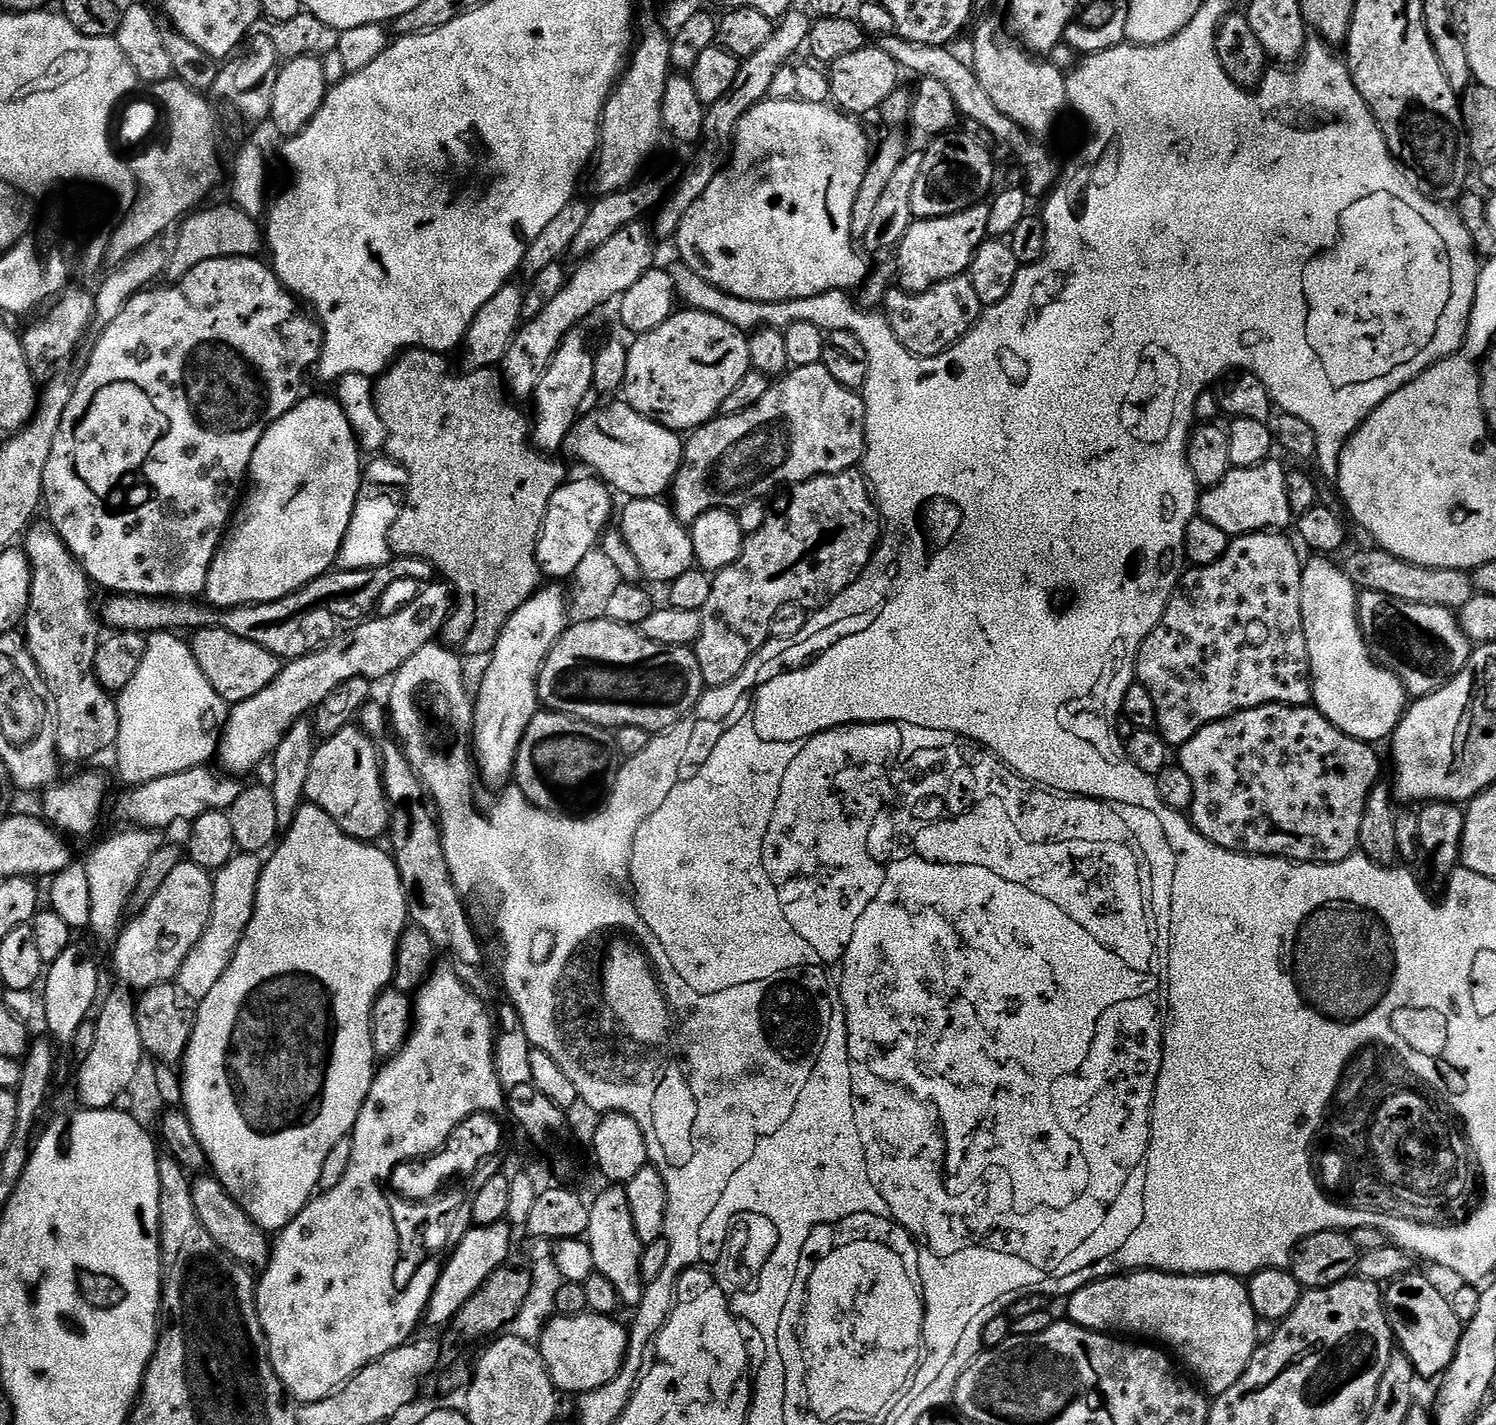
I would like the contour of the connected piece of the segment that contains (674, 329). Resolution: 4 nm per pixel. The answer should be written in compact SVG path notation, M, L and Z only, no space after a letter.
M673 311L662 326L631 341L622 400L647 420L688 434L707 424L727 405L752 363L745 333L709 312L683 311Z

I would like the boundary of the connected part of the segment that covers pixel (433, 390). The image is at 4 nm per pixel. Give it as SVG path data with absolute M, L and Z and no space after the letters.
M427 350L405 351L403 355L388 365L386 371L374 384L376 409L382 418L382 422L386 422L387 455L392 455L408 471L408 501L403 501L398 518L390 530L388 541L392 547L393 557L415 556L418 560L426 560L439 575L441 572L445 576L441 577L449 585L454 586L454 607L447 624L444 626L443 643L453 650L459 650L465 657L468 655L484 658L491 653L492 648L498 642L500 632L506 626L508 619L514 614L514 610L518 610L518 606L526 603L541 587L542 577L540 568L536 564L536 541L540 538L540 527L544 525L544 515L550 498L559 493L569 476L567 470L556 461L556 458L549 458L547 455L536 451L530 439L529 421L527 424L524 421L523 414L516 409L519 407L506 399L506 388L502 383L502 376L499 371L487 368L486 370L464 372L459 374L460 376L455 376L448 369L448 364L444 360L447 359L438 352Z

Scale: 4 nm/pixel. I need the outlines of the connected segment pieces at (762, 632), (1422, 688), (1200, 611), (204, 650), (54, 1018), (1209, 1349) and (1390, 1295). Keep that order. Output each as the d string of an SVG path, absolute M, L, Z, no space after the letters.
M849 470L839 472L833 476L815 476L812 480L807 480L801 484L793 484L783 493L785 494L781 500L773 499L770 507L765 511L764 521L762 526L754 533L751 533L745 539L741 546L740 556L732 565L726 565L720 572L715 573L712 589L710 590L710 598L706 598L704 608L701 608L700 613L700 633L694 645L694 651L698 658L698 666L702 666L702 678L708 688L721 688L727 684L732 684L734 678L738 678L738 674L742 674L744 667L752 661L752 657L761 651L760 648L764 643L769 643L770 637L768 627L774 618L774 614L782 606L787 604L797 604L806 610L815 610L823 608L829 600L833 600L839 592L849 588L856 581L857 576L864 571L869 560L872 558L872 553L875 552L877 544L880 542L880 533L882 531L882 521L878 515L878 509L873 501L872 493L863 477L855 471Z
M1361 591L1358 615L1372 659L1392 672L1412 698L1428 696L1444 687L1462 671L1474 651L1451 608L1389 600L1377 592Z
M1276 530L1251 532L1248 536L1235 537L1229 543L1226 554L1222 558L1218 558L1218 562L1214 562L1208 568L1193 567L1181 575L1180 582L1166 606L1164 623L1159 624L1144 639L1140 652L1136 655L1136 680L1149 691L1156 711L1155 727L1163 740L1170 746L1184 744L1190 738L1194 738L1194 734L1198 734L1198 730L1202 730L1207 724L1212 724L1216 720L1224 720L1228 716L1233 716L1235 712L1245 712L1263 704L1304 706L1312 700L1308 651L1306 650L1306 638L1302 630L1302 614L1300 613L1302 559L1300 560L1299 554L1296 553L1297 545L1293 544L1284 537L1284 534Z
M201 628L190 640L194 658L198 662L198 670L206 674L206 682L214 686L214 690L224 699L225 704L241 704L254 694L262 694L270 682L279 674L282 661L279 656L270 654L270 650L262 650L254 642L246 642L236 634L230 634L225 628Z
M73 946L58 954L58 962L47 965L46 975L42 980L44 1024L48 1027L47 1035L57 1045L71 1045L74 1034L78 1034L78 1026L89 1023L91 1016L88 1015L91 1014L92 1007L93 1012L97 1007L96 995L100 992L100 972L96 969L95 962L86 953L79 952L78 948Z
M1129 1272L1093 1280L1067 1297L1066 1304L1067 1319L1078 1326L1092 1332L1143 1338L1163 1346L1169 1353L1177 1352L1179 1363L1197 1376L1203 1391L1212 1398L1221 1396L1242 1378L1258 1347L1255 1338L1258 1317L1254 1306L1250 1306L1248 1287L1238 1276Z
M1409 1274L1391 1281L1383 1289L1384 1310L1399 1351L1408 1357L1417 1377L1439 1377L1450 1366L1458 1350L1462 1325L1454 1318L1451 1299L1443 1296L1424 1276Z

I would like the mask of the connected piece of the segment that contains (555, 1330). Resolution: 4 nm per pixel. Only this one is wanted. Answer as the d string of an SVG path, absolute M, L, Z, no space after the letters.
M557 1315L543 1328L538 1351L557 1393L583 1394L601 1388L618 1375L628 1352L628 1332L611 1315Z

